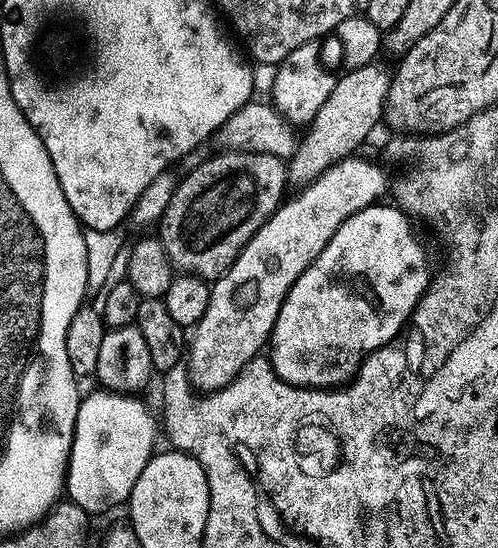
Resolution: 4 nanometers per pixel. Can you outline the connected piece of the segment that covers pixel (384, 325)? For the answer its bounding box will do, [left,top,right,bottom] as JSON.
[269,202,429,390]

